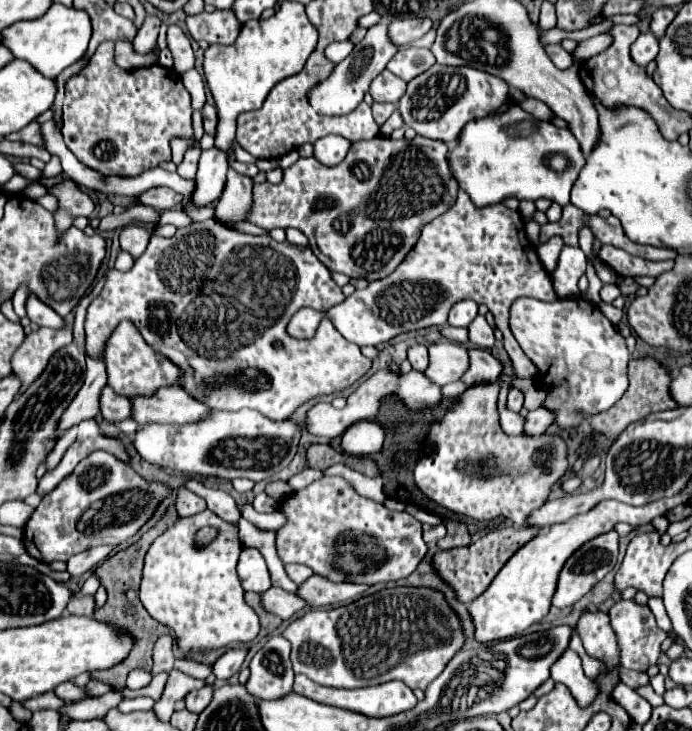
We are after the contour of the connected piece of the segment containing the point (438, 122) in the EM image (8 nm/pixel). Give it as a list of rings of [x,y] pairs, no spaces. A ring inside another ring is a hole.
[[[435,63],[423,75],[409,81],[407,93],[403,95],[403,101],[399,101],[399,109],[405,125],[413,127],[419,135],[453,143],[467,121],[497,111],[507,97],[509,85],[491,73],[473,67],[447,67]]]

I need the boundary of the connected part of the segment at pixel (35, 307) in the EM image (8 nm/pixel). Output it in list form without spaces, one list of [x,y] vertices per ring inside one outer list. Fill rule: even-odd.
[[[29,293],[27,301],[25,301],[25,311],[27,317],[41,327],[51,327],[51,329],[59,329],[59,325],[63,325],[63,319],[49,307],[45,305],[37,295]]]

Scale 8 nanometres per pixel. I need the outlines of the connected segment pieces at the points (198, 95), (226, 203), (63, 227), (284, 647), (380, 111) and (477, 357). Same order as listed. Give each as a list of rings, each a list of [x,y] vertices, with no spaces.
[[[191,69],[181,77],[185,88],[191,95],[191,105],[193,111],[201,110],[206,102],[206,83],[203,76],[195,69]]]
[[[229,167],[227,185],[223,189],[221,199],[215,203],[215,217],[221,223],[245,221],[245,215],[253,203],[251,187],[253,187],[253,181],[247,175],[241,175]]]
[[[63,173],[63,181],[49,187],[47,193],[57,197],[57,201],[59,201],[57,211],[53,213],[55,229],[59,235],[63,235],[67,229],[71,229],[73,221],[77,217],[89,217],[95,209],[93,199],[87,193],[83,193],[79,189],[79,185],[73,179],[69,179],[65,173]]]
[[[283,635],[271,637],[251,659],[247,691],[259,699],[281,699],[293,689],[289,641]]]
[[[373,103],[373,117],[375,117],[377,125],[383,125],[391,117],[393,109],[395,107],[393,105],[387,105],[387,103]]]
[[[469,349],[469,353],[471,353],[471,369],[463,375],[463,381],[467,385],[479,385],[499,379],[503,371],[503,363],[499,359],[495,359],[485,349]]]

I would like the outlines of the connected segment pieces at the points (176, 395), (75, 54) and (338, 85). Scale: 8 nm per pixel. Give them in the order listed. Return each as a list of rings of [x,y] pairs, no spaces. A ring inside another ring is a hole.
[[[183,387],[159,389],[155,397],[133,397],[133,419],[139,425],[187,425],[199,423],[211,415],[211,409],[191,397]]]
[[[53,3],[49,13],[33,21],[19,21],[3,31],[3,43],[13,51],[17,59],[31,61],[35,69],[47,73],[47,77],[57,77],[65,67],[77,63],[89,45],[91,39],[91,21],[89,15],[75,7],[65,7]]]
[[[377,23],[375,27],[371,27],[367,31],[365,39],[353,47],[351,55],[347,59],[343,59],[341,63],[337,63],[333,67],[331,75],[327,79],[323,79],[321,83],[317,83],[307,93],[311,107],[321,115],[331,115],[331,117],[347,115],[347,113],[355,111],[355,107],[363,101],[365,93],[369,91],[371,81],[385,69],[385,65],[395,57],[395,53],[397,53],[397,47],[391,45],[391,41],[387,41],[387,25]]]

